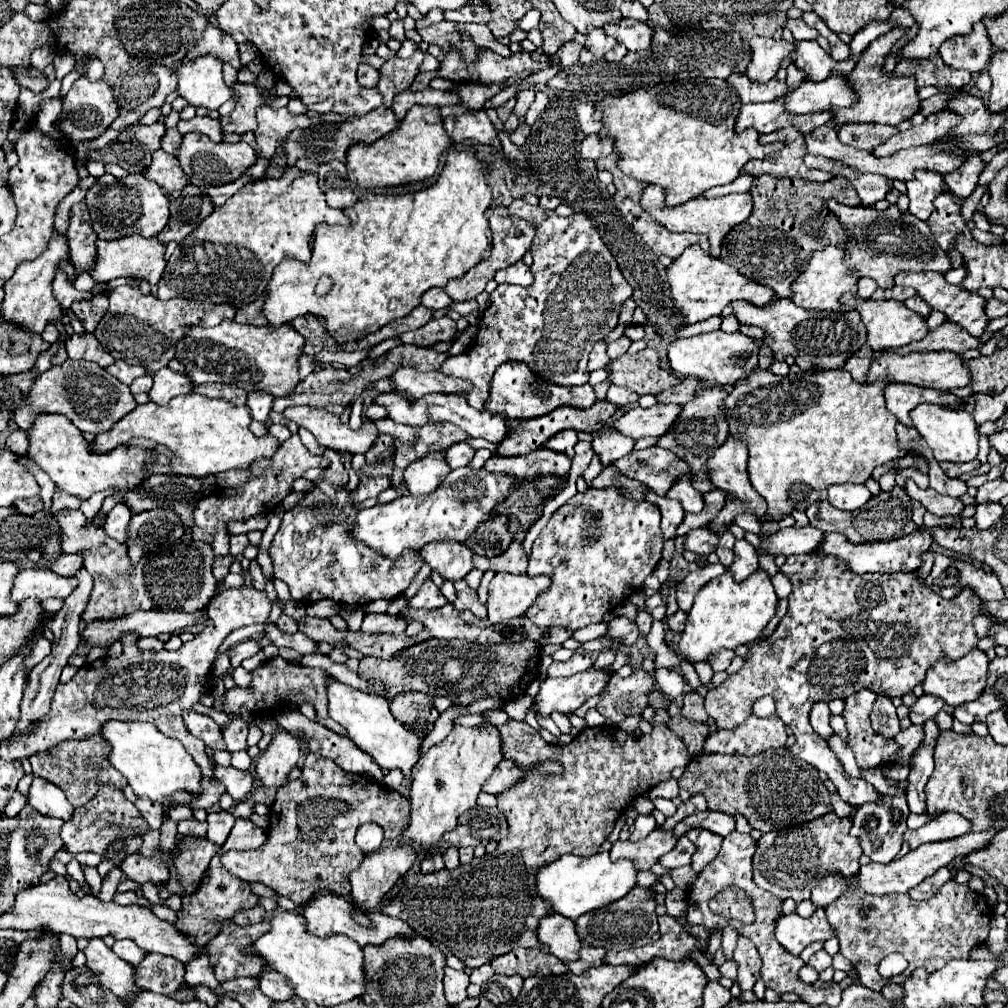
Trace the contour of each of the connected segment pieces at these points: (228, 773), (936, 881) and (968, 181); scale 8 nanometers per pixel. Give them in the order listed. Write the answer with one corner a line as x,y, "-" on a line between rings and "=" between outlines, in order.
214,766
214,780
218,780
220,784
226,786
226,792
236,800
246,800
246,796
250,794
252,786
254,786
254,776
250,770
236,770
234,766
=
938,868
932,876
928,876
928,878
924,878
916,888
912,888
908,894
910,894
910,898
912,900
926,900
926,898
930,898
934,892
938,892
938,888
946,882
946,880
950,880
952,876
950,876
950,870
948,868
=
970,156
970,160
966,160
966,164
958,168
958,172
944,176
944,180
948,182
948,188
954,194
968,198
976,190
976,182
982,170
984,170
984,162
978,156

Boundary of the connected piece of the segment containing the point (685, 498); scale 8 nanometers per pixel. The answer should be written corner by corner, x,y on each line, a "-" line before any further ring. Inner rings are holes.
680,476
668,490
668,498
678,498
686,512
700,512
704,508
702,494
692,486
692,476

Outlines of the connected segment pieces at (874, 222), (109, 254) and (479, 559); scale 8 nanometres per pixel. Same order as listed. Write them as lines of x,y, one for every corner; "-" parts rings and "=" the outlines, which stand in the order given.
828,200
828,210
838,218
846,230
846,256
844,264
858,278
872,278
880,288
892,288
894,276
900,272
926,272
926,268
942,268
934,272
948,272
950,260
946,252
938,248
926,222
918,220
910,212
902,212
898,204
890,204
886,210
876,208
850,208
842,206
836,200
=
126,236
118,240
96,240
96,260
90,270
90,276
98,284
108,284
114,278
120,276
132,276
138,280
148,280
150,284
156,284
164,272
164,244
158,244
154,238
142,238
142,236
=
518,536
518,540
514,544
510,544
510,548
502,554
502,556
494,556
494,558
486,558
486,556
474,556
472,562
478,570
486,572
510,572
510,574
524,574
526,566
528,566
528,558
522,550
522,540
524,536

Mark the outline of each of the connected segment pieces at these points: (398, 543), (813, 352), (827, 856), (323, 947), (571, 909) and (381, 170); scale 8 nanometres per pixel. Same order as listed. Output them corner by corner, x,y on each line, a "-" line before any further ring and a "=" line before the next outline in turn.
468,466
458,468
452,470
446,476
442,488
438,488
438,492
432,492
430,496
414,498
410,494
404,494
388,504
376,504
372,508
360,510
348,534
390,560
398,560
408,548
420,550
428,542
442,542
442,540
464,542
466,536
474,532
474,526
486,520
486,516
492,514
494,506
510,494
510,484
512,484
510,476
482,472
482,468
480,470
470,470
=
772,300
766,306
752,306
748,302
732,302
734,316
740,324
754,324
764,332
764,344
772,350
776,360
794,356
802,368
840,368
852,354
866,344
866,334
856,310
850,312
824,312
804,310
792,300
=
828,812
790,830
762,834
754,854
754,882
782,900
792,898
802,902
810,898
810,888
818,884
826,872
842,872
846,876
856,874
862,848
860,842
848,834
850,828
850,818
838,818
834,812
=
276,910
270,918
270,930
244,948
244,954
260,956
266,966
288,980
288,986
302,1000
312,1000
320,1006
336,1006
364,994
362,948
344,934
332,934
328,938
310,936
298,912
=
608,852
590,858
560,856
556,862
546,864
536,872
538,898
550,904
552,914
560,914
570,920
626,896
632,886
636,886
636,868
630,864
630,860
612,862
=
414,106
408,110
400,128
378,138
372,144
352,144
346,152
346,168
352,184
360,188
398,186
408,182
420,182
430,178
442,152
452,146
450,136
442,126
442,116
436,106

